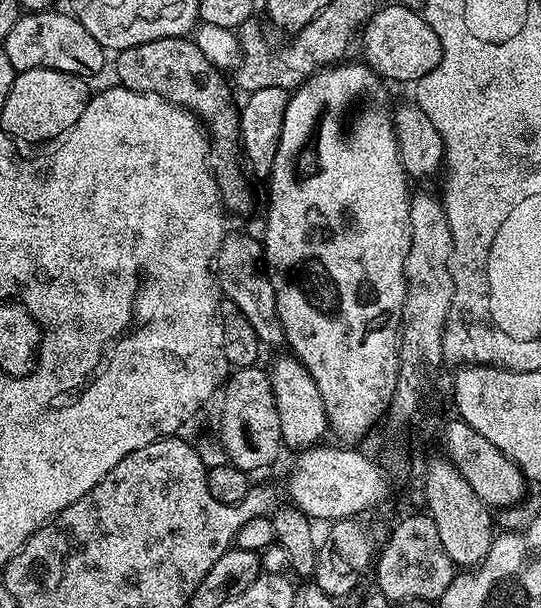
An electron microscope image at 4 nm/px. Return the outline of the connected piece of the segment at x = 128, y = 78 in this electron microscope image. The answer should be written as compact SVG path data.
M167 37L166 39L154 39L150 43L138 43L134 47L126 47L115 54L116 77L121 86L133 89L139 93L153 93L162 99L166 99L175 105L181 105L195 113L206 126L206 132L210 138L210 157L212 168L216 175L216 182L220 188L220 198L224 200L225 210L236 213L244 213L252 205L252 189L244 178L245 170L242 168L242 146L240 143L240 115L237 106L232 106L232 93L228 85L223 81L221 70L213 65L210 59L206 59L203 51L196 46L195 40L183 37Z

